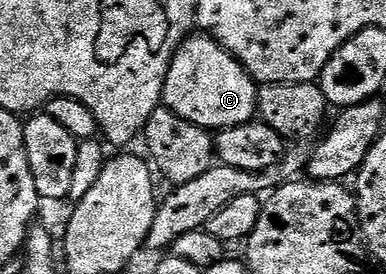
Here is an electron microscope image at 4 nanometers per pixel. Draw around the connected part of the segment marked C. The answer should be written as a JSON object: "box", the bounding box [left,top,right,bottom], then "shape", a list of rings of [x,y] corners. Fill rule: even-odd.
{"box":[163,35,258,130],"shape":[[[189,35],[170,62],[164,83],[163,107],[194,126],[223,130],[253,123],[258,112],[258,85],[235,57],[214,37]]]}

